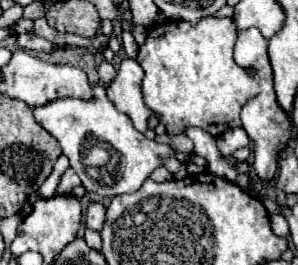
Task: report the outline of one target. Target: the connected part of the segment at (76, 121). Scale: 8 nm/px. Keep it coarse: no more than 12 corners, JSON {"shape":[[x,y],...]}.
{"shape":[[65,97],[33,109],[83,187],[133,193],[167,155],[113,107]]}

